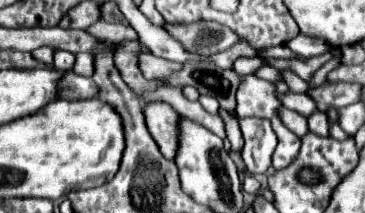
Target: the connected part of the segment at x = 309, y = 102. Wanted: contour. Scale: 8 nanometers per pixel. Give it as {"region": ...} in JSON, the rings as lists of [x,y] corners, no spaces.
{"region":[[[288,92],[288,94],[282,96],[282,106],[290,108],[290,110],[296,110],[302,116],[310,116],[312,112],[318,110],[316,102],[308,94],[294,94],[294,92]]]}

